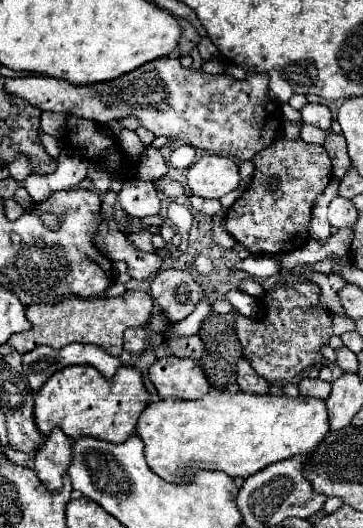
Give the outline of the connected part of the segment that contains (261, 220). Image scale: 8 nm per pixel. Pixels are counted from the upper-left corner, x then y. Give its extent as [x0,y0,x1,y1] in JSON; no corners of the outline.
[227,138,333,256]

